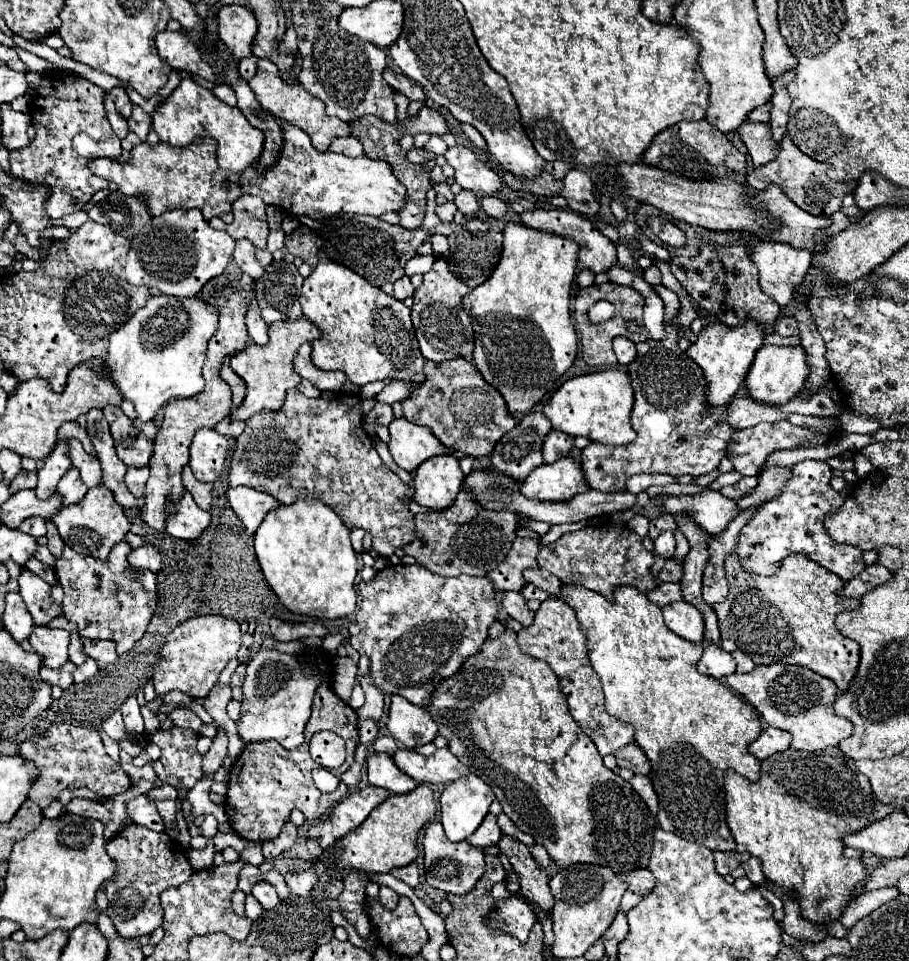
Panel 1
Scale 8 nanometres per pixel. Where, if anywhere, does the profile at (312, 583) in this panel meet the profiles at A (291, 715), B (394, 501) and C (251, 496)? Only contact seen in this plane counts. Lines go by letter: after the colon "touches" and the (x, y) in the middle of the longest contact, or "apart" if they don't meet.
A: apart
B: touches (322, 503)
C: touches (264, 518)

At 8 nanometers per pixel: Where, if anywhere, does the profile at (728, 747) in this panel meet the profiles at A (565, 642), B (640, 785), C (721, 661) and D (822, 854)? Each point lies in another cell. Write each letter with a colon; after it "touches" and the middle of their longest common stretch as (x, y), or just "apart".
A: touches (595, 671)
B: touches (655, 792)
C: touches (704, 673)
D: touches (725, 796)

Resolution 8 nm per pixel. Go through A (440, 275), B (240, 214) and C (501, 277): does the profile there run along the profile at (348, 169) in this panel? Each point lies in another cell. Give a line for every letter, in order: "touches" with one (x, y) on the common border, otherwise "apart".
A: apart
B: touches (258, 197)
C: apart

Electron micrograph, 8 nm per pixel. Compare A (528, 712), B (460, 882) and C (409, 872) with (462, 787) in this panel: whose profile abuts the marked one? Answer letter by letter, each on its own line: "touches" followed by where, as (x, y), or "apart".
A: touches (486, 783)
B: touches (447, 837)
C: apart

